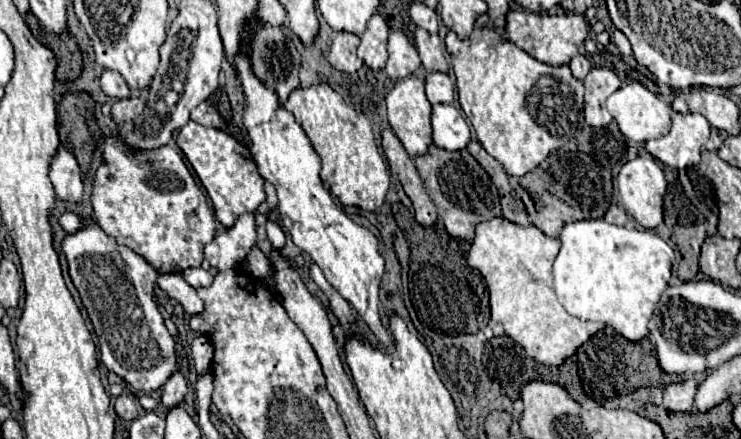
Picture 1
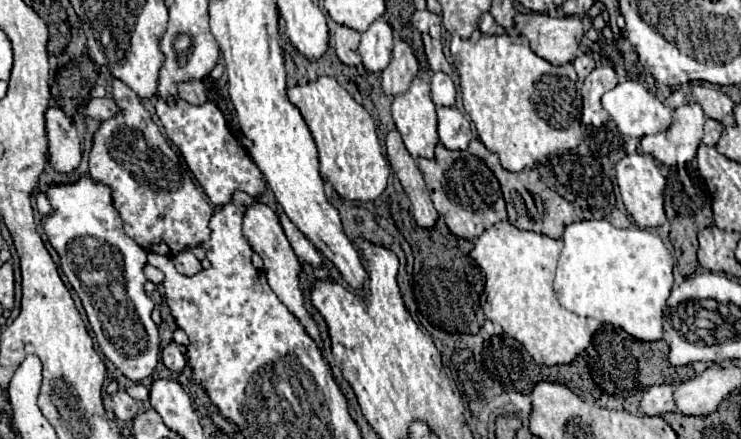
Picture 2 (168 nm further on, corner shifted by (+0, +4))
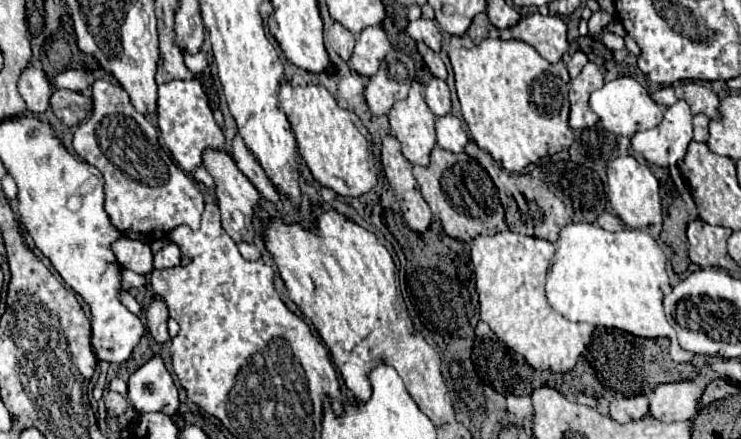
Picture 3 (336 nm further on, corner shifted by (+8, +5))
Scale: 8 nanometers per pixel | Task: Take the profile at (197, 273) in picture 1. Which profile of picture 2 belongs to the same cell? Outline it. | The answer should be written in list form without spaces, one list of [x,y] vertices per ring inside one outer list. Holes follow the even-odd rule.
[[[178,252],[174,256],[174,266],[176,266],[176,270],[180,274],[186,274],[186,276],[192,276],[192,274],[196,274],[196,272],[202,270],[200,260],[194,254],[190,254],[190,252]]]

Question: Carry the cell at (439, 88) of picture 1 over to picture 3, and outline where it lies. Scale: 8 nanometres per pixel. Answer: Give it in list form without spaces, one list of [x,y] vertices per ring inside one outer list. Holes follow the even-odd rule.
[[[434,77],[426,85],[426,103],[428,103],[428,107],[432,109],[432,113],[436,117],[442,117],[442,115],[450,113],[452,103],[450,103],[450,89],[448,89],[446,81]]]

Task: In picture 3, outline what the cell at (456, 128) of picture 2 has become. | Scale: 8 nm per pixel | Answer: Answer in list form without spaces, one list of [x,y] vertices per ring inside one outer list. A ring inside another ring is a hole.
[[[444,115],[436,119],[436,145],[452,153],[462,153],[468,143],[468,133],[464,131],[460,119],[454,115]]]

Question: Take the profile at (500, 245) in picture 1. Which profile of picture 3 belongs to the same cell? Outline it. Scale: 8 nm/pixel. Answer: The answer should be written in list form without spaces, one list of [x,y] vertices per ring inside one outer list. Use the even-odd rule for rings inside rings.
[[[512,231],[478,235],[472,241],[470,259],[474,263],[476,291],[480,295],[480,319],[490,325],[500,341],[520,353],[534,369],[570,371],[578,357],[587,351],[593,331],[598,328],[584,321],[568,321],[554,311],[546,299],[544,283],[554,243]]]

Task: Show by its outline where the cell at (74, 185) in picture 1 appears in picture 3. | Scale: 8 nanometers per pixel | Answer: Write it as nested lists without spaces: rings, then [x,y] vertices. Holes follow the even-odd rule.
[[[30,65],[22,73],[22,77],[18,81],[18,89],[20,89],[22,99],[26,101],[28,111],[32,111],[36,115],[42,115],[50,109],[52,89],[50,89],[50,83],[48,83],[46,75],[42,71],[38,71],[36,67]]]

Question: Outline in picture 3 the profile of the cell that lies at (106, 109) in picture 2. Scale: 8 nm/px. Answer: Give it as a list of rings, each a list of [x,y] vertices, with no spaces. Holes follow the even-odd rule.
[[[58,89],[50,97],[50,107],[54,115],[68,127],[76,127],[86,121],[92,111],[92,99],[86,93],[76,93],[68,89]]]

